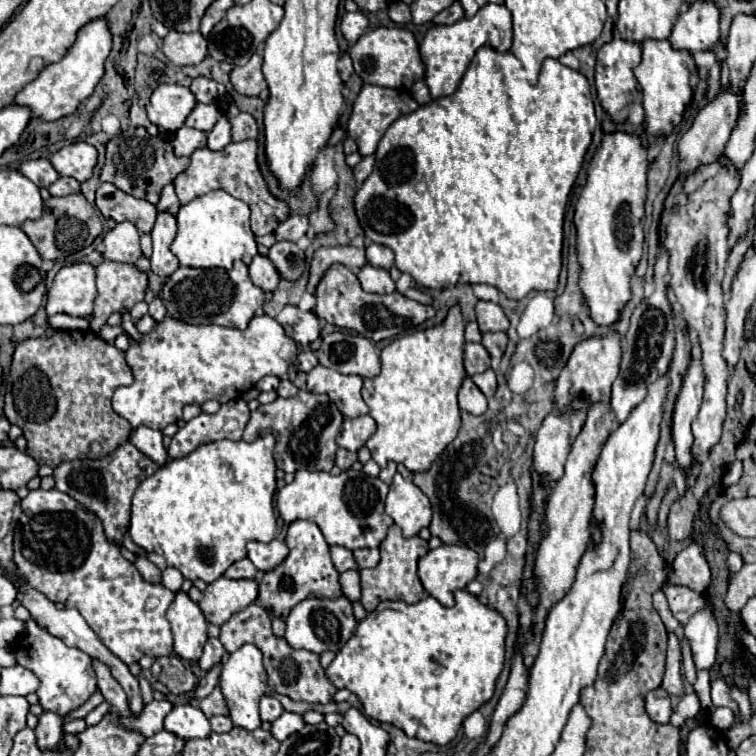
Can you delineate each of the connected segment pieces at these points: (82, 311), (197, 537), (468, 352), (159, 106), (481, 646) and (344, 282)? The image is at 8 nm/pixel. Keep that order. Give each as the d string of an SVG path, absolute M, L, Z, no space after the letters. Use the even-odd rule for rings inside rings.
M73 263L65 265L53 279L53 285L47 293L47 315L67 313L71 317L87 317L93 313L93 301L97 297L95 287L95 267L89 263Z
M271 433L255 439L253 443L247 441L211 441L211 443L203 443L199 445L199 449L191 451L187 457L183 459L175 459L165 463L161 469L157 469L151 477L147 477L139 489L133 495L133 511L131 511L131 525L129 525L129 535L131 539L143 547L145 551L153 551L157 555L163 555L169 567L175 567L183 573L185 579L203 579L207 583L213 583L215 579L219 579L229 565L233 565L235 561L245 557L245 545L249 541L261 541L261 543L269 543L277 537L277 518L273 513L273 495L275 495L275 461L273 461L273 447L275 447L275 439Z
M465 343L465 369L473 377L491 367L491 357L481 343Z
M159 85L149 101L147 115L161 131L177 131L195 107L195 95L181 85Z
M465 589L455 591L455 605L451 609L433 597L425 597L415 605L383 601L357 623L351 639L337 653L331 667L327 667L327 675L337 689L349 689L357 695L369 717L393 723L403 729L407 737L447 745L457 735L463 719L491 699L495 679L503 669L505 633L505 619Z
M339 263L331 265L327 269L327 273L321 277L317 291L315 291L315 299L317 299L317 305L315 305L313 313L319 319L325 319L327 323L337 325L341 329L355 331L355 333L359 333L367 339L373 339L373 341L403 335L435 315L431 305L421 305L417 301L411 301L411 299L403 297L399 291L395 291L391 295L365 293L359 285L357 275Z

